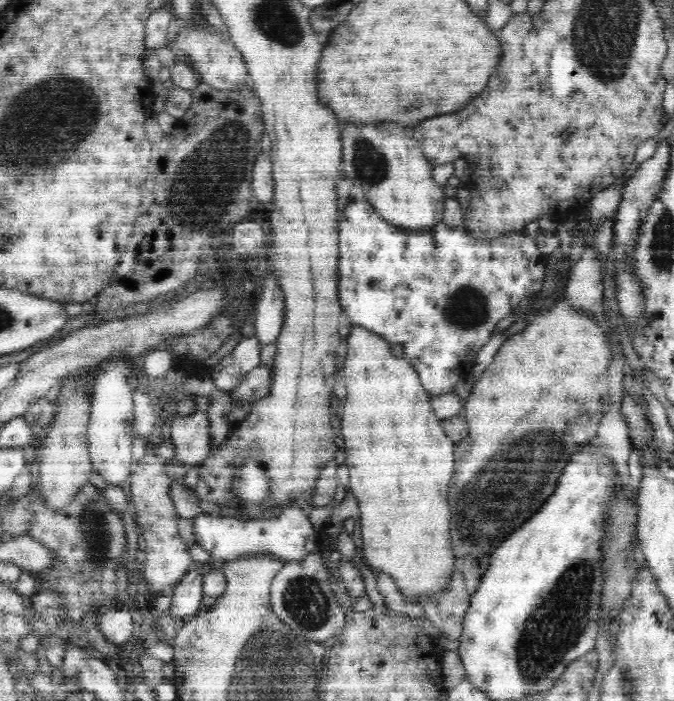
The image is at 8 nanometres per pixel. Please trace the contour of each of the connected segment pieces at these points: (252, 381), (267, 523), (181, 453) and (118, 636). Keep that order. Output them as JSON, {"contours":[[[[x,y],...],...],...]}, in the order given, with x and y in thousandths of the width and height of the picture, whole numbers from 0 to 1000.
{"contours":[[[[384,521],[375,525],[341,559],[346,576],[384,572],[401,559],[401,548],[404,548],[404,521]]],[[[438,713],[429,716],[407,742],[383,742],[383,745],[359,745],[347,739],[323,739],[319,733],[297,732],[286,742],[288,765],[292,776],[306,785],[316,797],[344,800],[361,795],[398,792],[421,800],[436,803],[454,797],[458,792],[476,789],[473,762],[466,756],[458,736],[447,728]]],[[[306,586],[279,593],[260,593],[254,603],[252,628],[258,633],[261,660],[279,666],[297,665],[312,648],[312,602]]],[[[180,864],[142,876],[138,887],[145,892],[151,906],[166,919],[180,920],[196,909],[200,886],[193,884],[193,873]]]]}

